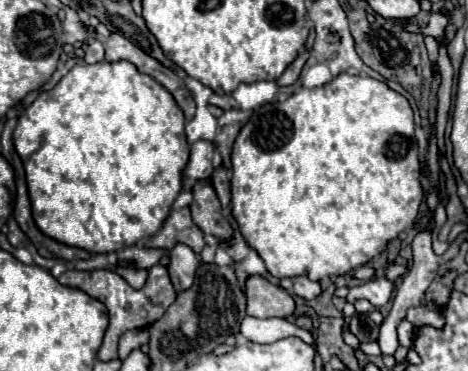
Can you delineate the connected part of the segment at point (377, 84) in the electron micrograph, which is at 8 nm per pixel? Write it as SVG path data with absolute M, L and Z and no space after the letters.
M339 74L329 84L319 88L299 88L295 94L291 94L285 102L269 102L261 108L257 108L247 124L241 128L233 154L233 176L231 176L231 210L239 224L241 234L245 236L247 244L257 250L257 254L265 260L267 270L277 278L295 278L301 274L307 274L311 280L321 280L323 276L331 274L347 274L357 266L367 264L371 258L381 254L389 240L397 238L399 232L411 228L417 220L419 206L425 198L423 186L421 186L421 160L417 152L417 140L415 140L415 124L413 124L413 110L405 96L391 90L385 82L369 78L369 76L357 76L357 74Z

